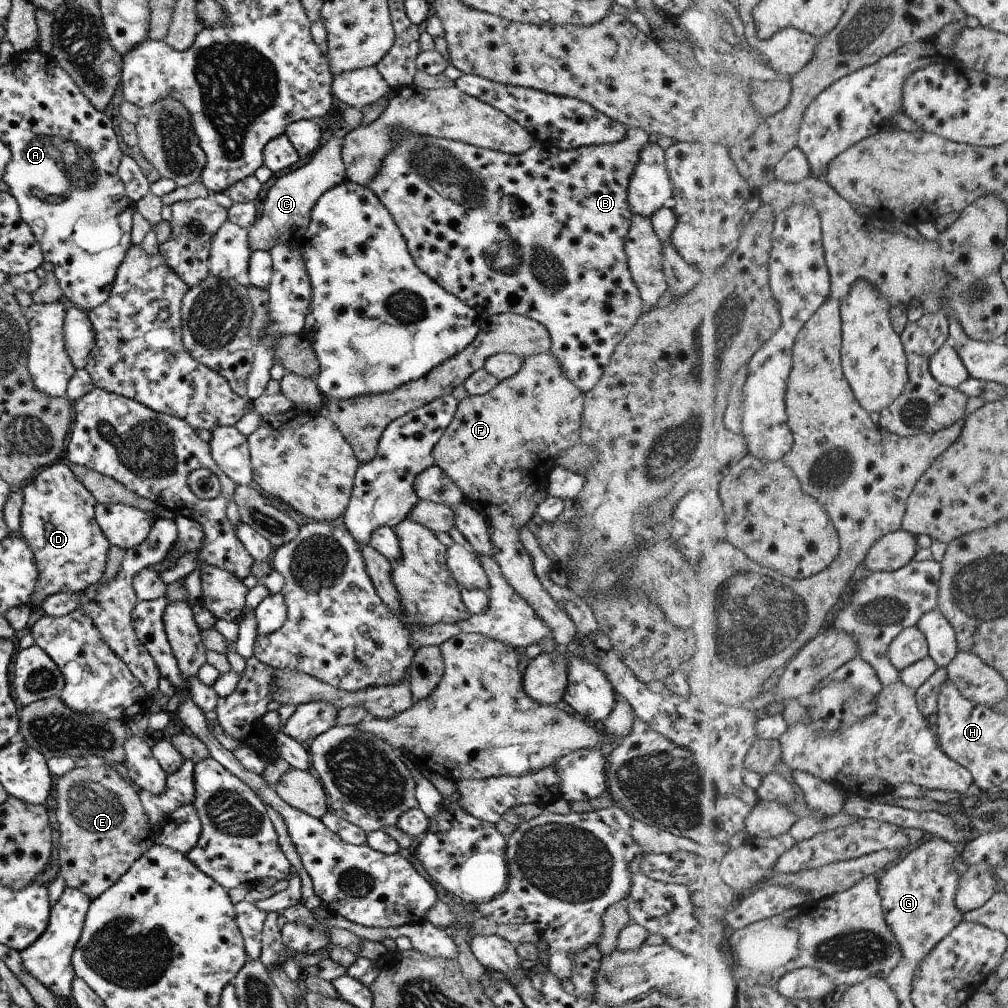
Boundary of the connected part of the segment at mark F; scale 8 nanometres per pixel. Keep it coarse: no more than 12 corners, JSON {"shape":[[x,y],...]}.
{"shape":[[549,352],[459,401],[433,465],[483,517],[507,584],[565,646],[576,626],[517,534],[584,392]]}

